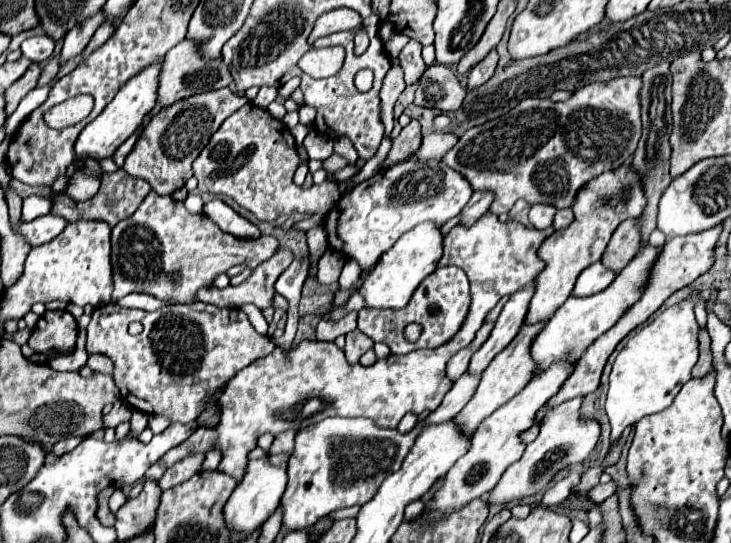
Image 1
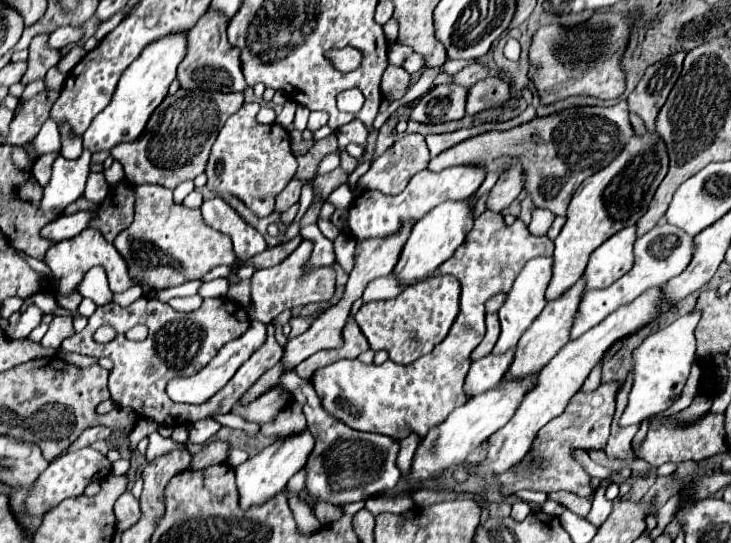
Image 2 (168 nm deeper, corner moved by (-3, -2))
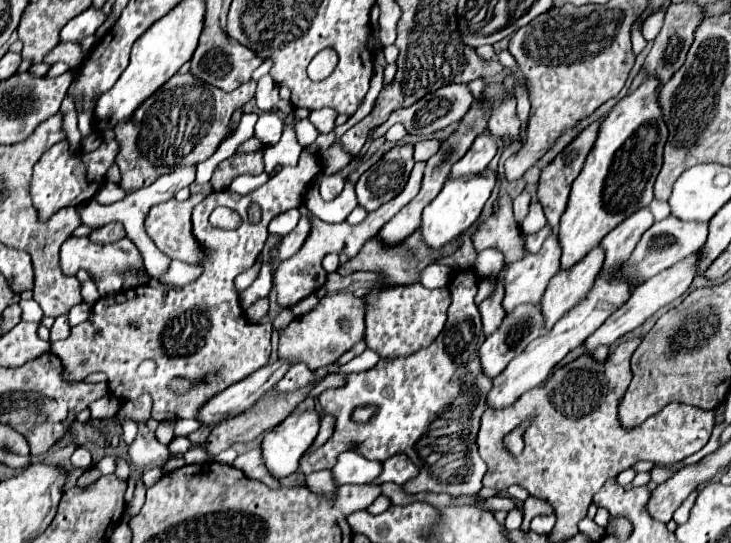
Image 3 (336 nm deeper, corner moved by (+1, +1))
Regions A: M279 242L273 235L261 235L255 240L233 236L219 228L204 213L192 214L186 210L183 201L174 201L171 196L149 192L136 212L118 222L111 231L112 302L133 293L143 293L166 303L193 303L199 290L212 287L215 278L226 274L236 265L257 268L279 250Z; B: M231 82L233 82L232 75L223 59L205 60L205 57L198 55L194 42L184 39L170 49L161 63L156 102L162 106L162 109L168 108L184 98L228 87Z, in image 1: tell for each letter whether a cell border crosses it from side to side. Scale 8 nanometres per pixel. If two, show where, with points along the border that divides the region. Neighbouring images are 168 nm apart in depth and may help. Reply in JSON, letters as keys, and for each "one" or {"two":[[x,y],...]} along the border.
{"A":"one","B":"one"}

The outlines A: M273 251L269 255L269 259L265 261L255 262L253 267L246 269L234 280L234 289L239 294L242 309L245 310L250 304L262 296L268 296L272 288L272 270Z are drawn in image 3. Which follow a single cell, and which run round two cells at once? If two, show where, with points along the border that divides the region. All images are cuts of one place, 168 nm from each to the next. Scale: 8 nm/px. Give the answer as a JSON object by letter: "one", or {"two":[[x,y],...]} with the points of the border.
{"A":{"two":[[262,262],[250,285],[239,295]]}}

